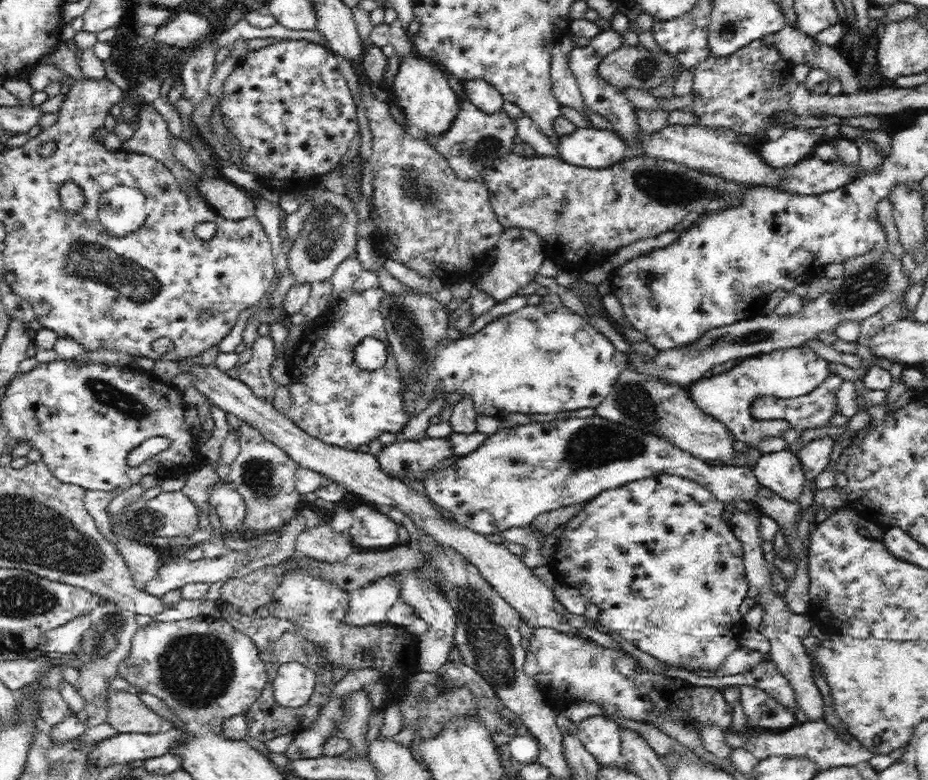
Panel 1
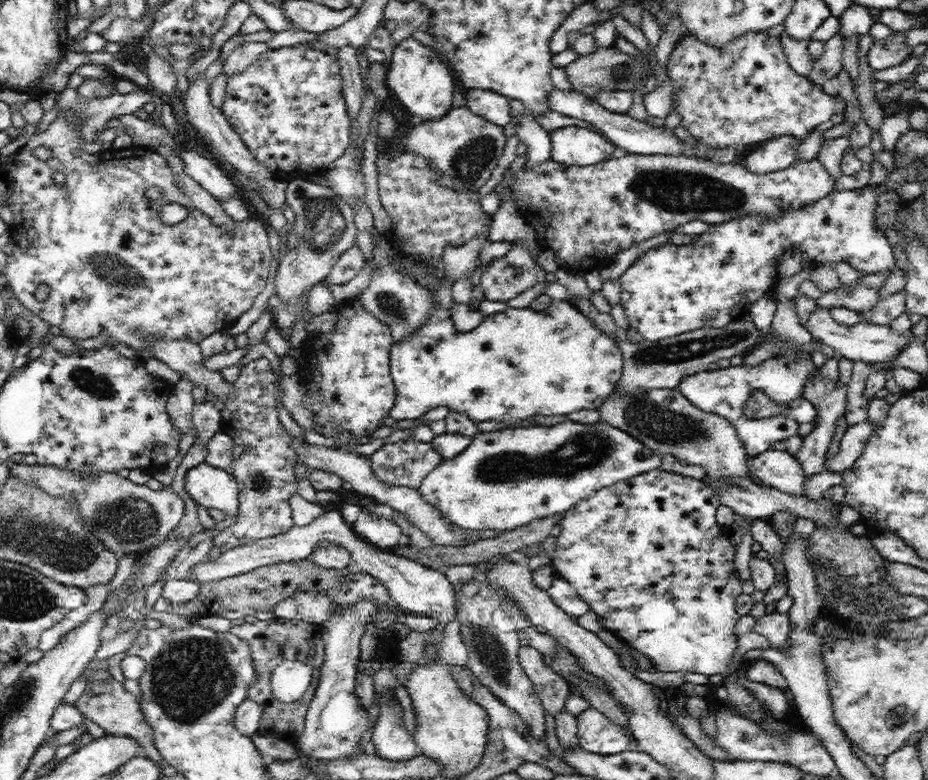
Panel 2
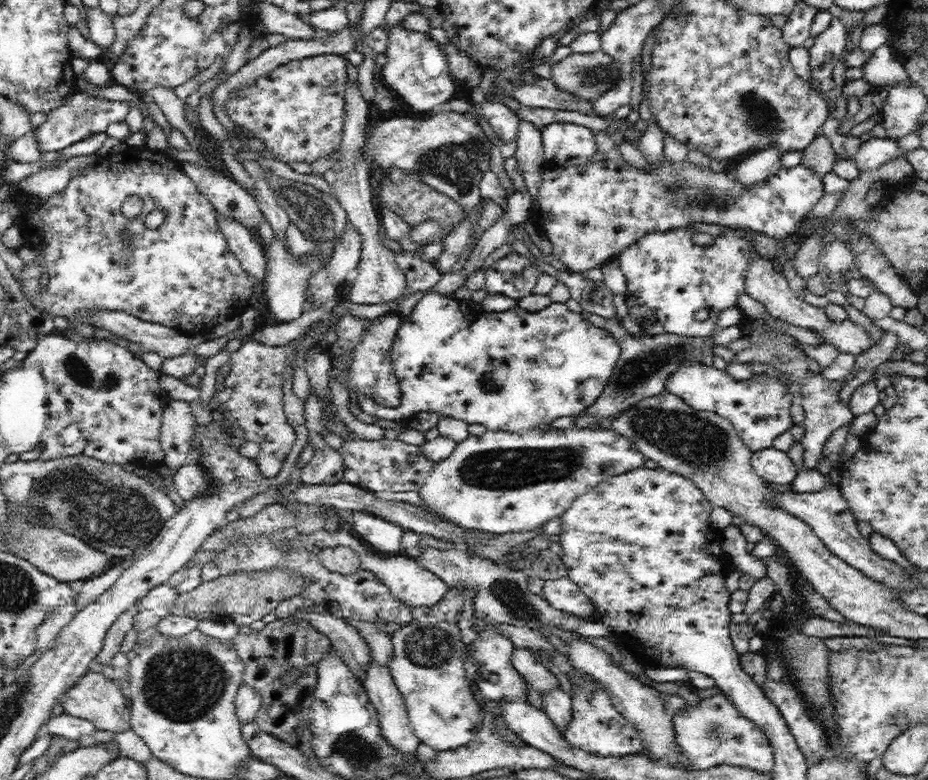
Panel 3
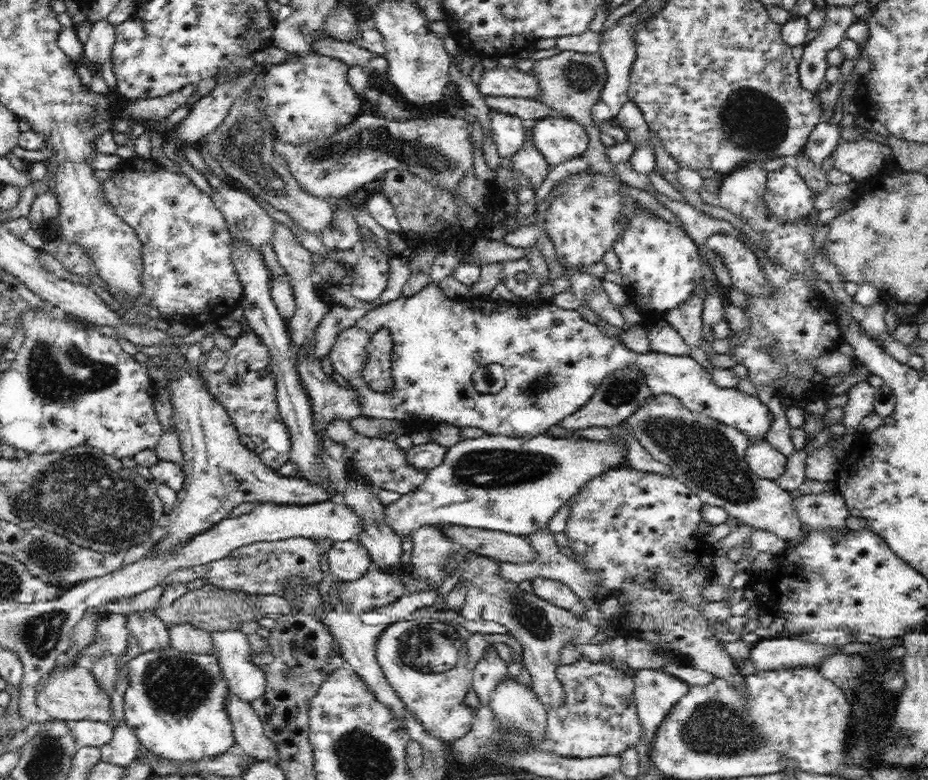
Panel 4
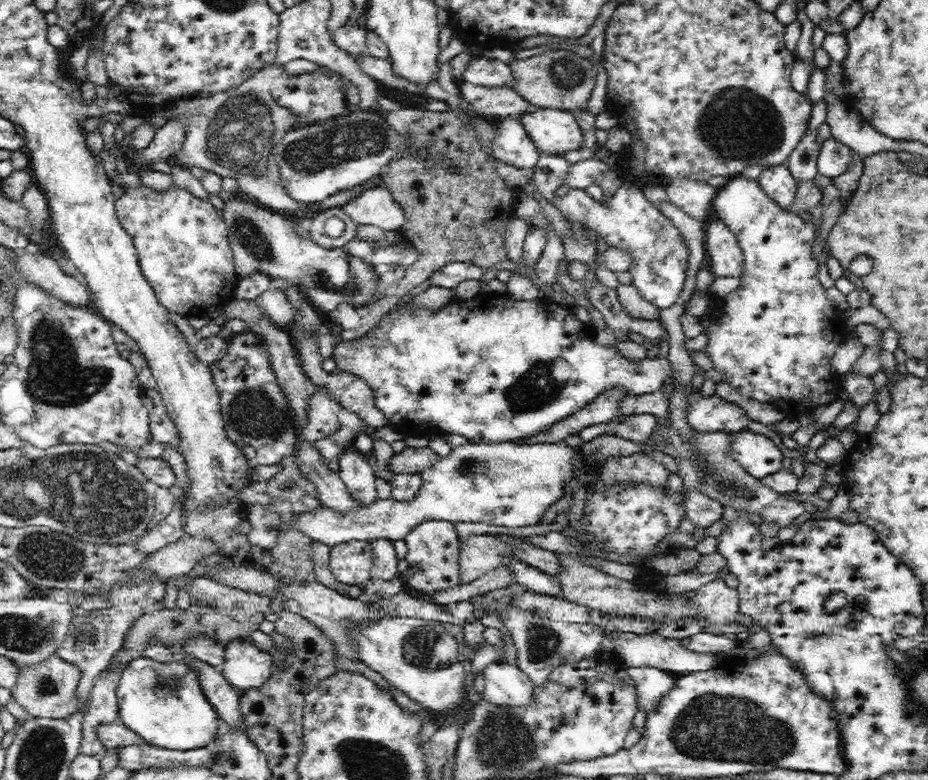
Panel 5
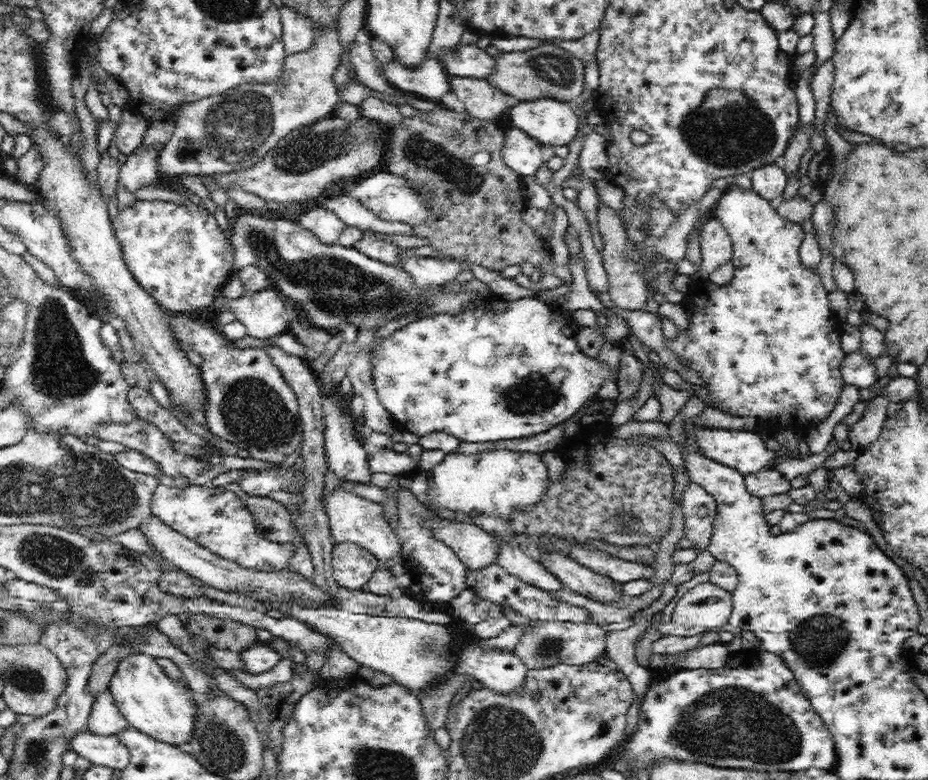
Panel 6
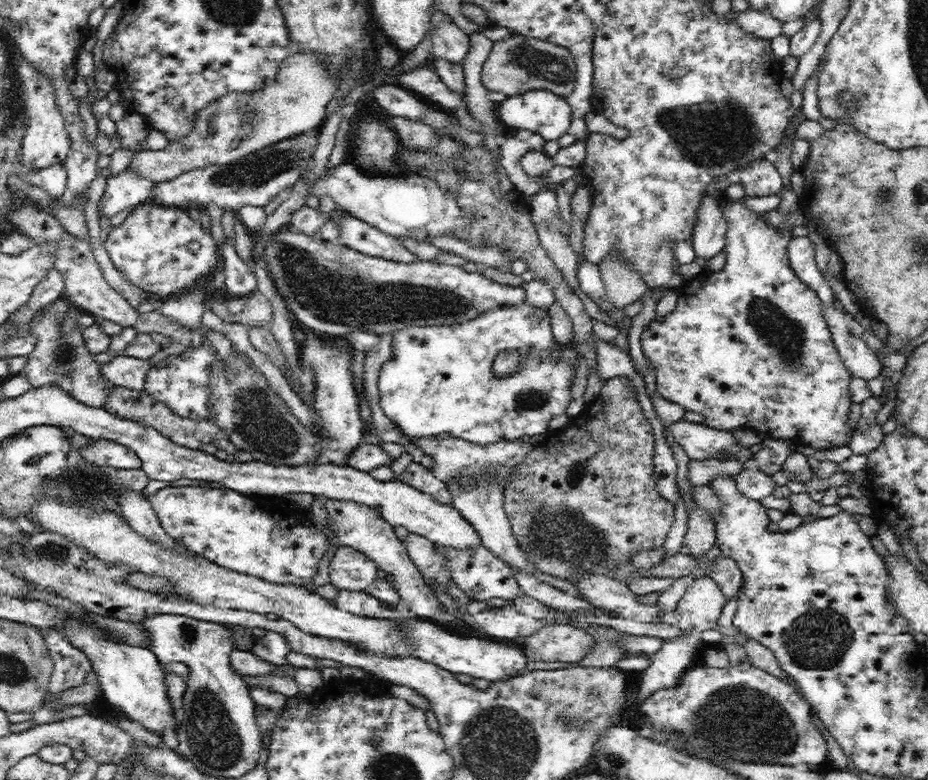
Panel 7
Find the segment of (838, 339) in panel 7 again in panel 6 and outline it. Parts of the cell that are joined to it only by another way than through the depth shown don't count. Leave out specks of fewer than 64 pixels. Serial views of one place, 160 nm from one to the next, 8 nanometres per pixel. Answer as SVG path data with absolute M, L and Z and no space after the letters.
M861 350L845 356L840 366L840 374L845 385L858 387L860 390L870 388L878 379L874 363Z

